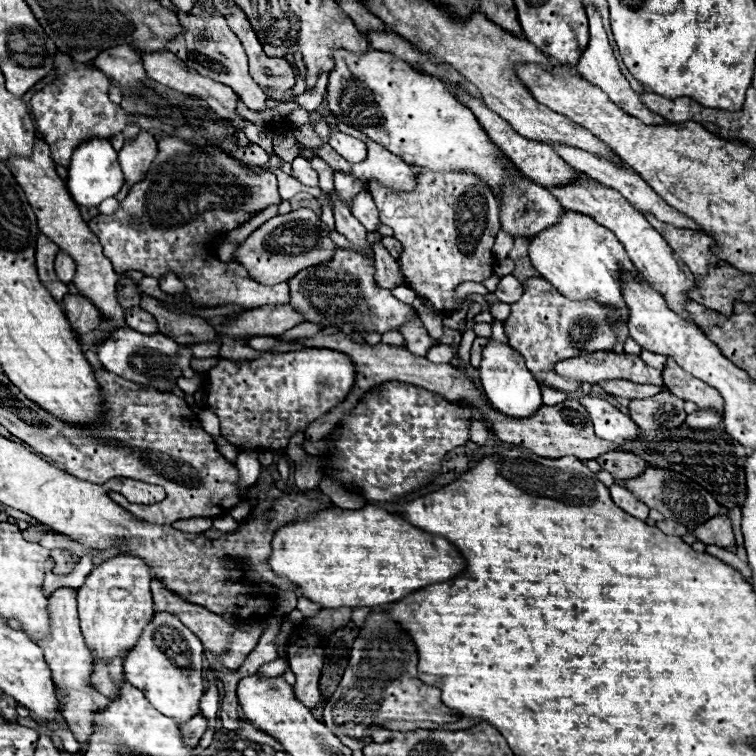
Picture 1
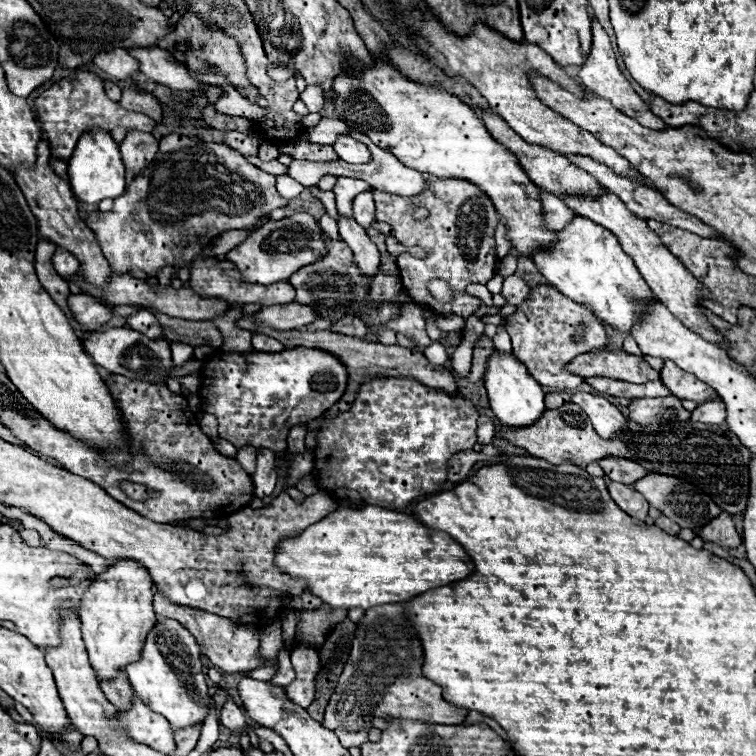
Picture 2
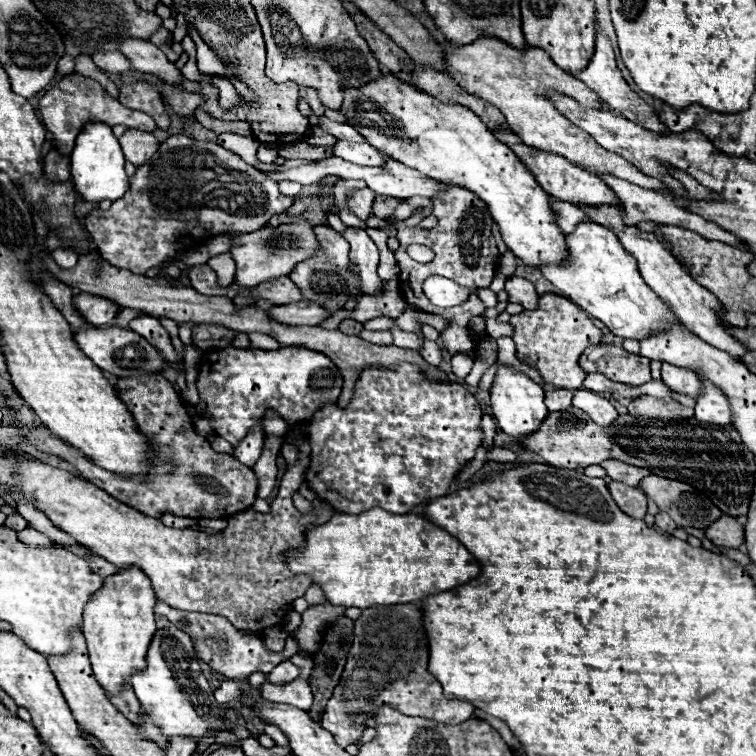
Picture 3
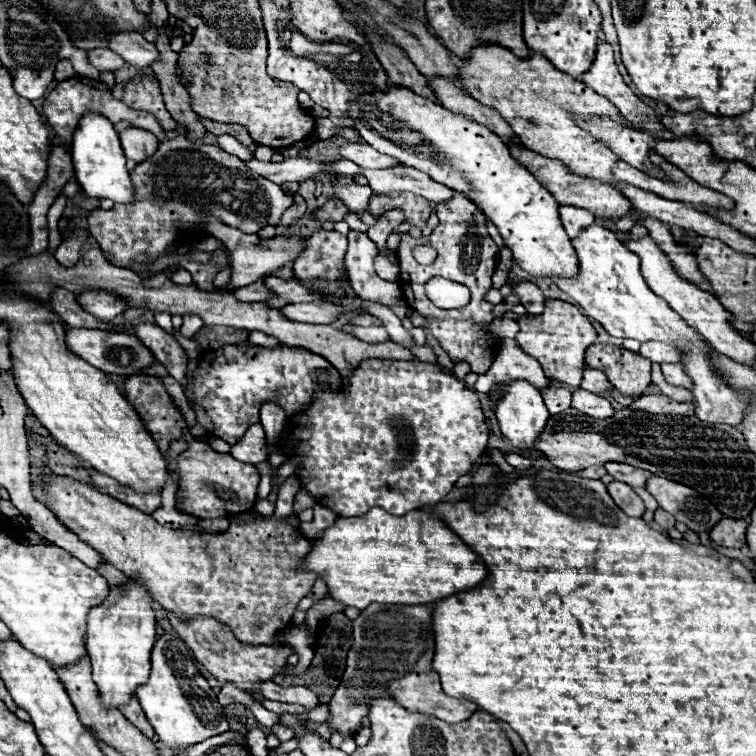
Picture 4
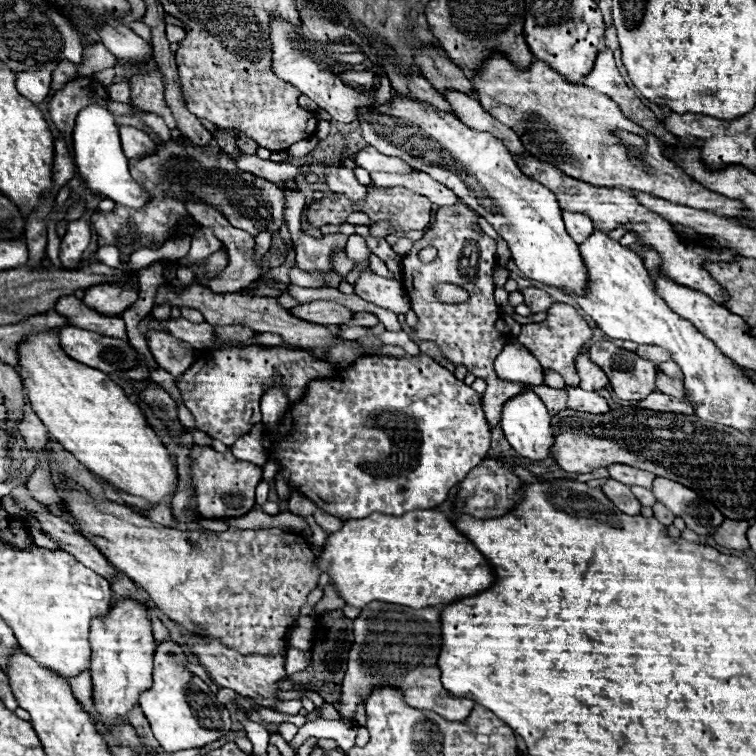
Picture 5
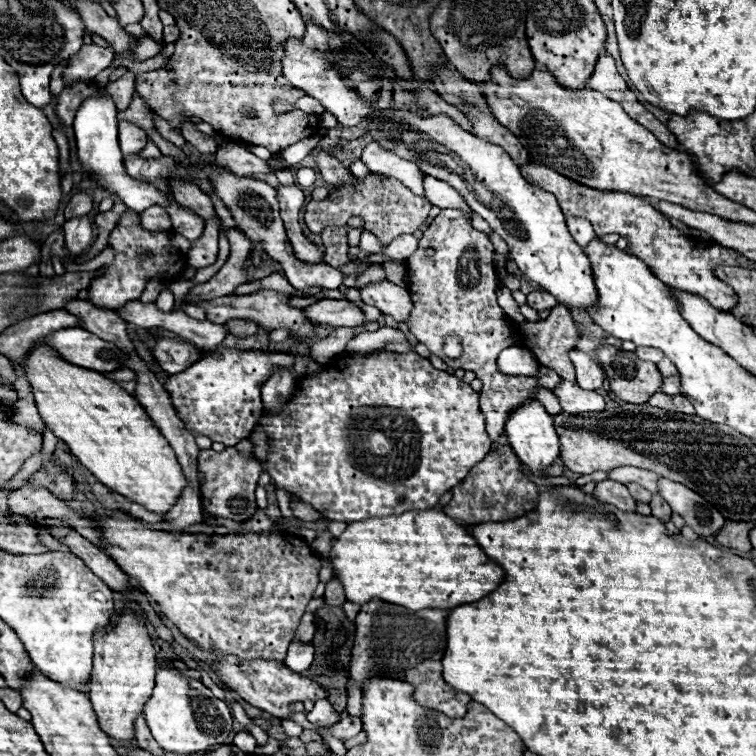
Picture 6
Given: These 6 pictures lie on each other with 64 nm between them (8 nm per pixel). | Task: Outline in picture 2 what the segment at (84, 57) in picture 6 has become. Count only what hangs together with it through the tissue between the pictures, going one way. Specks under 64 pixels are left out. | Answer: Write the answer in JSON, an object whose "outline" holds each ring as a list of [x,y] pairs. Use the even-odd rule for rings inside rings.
{"outline":[[[124,48],[106,52],[106,54],[98,54],[92,62],[100,70],[104,70],[108,76],[114,76],[118,80],[126,80],[128,76],[138,72],[138,62]]]}

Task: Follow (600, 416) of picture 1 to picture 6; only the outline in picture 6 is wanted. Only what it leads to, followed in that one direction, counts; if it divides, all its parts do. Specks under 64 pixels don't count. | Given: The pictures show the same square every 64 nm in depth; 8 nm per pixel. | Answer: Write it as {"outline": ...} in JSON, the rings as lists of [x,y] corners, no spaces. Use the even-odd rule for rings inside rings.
{"outline":[[[560,382],[554,390],[556,398],[562,404],[564,412],[580,414],[580,412],[600,412],[606,408],[604,398],[594,390],[584,390],[576,382]]]}

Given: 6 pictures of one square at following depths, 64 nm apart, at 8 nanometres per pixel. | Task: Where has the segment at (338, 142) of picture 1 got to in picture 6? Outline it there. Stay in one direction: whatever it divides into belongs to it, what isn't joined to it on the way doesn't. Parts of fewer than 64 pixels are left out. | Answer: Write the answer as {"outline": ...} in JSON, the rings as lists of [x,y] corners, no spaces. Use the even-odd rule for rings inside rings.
{"outline":[[[370,142],[364,148],[362,160],[370,168],[370,172],[392,176],[392,178],[400,180],[406,188],[410,188],[414,194],[424,196],[424,186],[422,186],[424,174],[420,172],[420,168],[414,162],[396,156],[394,152],[388,152],[378,142]]]}

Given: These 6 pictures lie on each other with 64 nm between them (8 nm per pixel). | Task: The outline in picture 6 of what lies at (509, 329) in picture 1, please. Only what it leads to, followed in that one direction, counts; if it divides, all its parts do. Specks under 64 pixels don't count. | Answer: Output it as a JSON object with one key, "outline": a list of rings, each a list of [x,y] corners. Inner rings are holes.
{"outline":[[[554,306],[550,316],[542,322],[524,322],[520,324],[520,332],[522,332],[522,338],[526,342],[526,346],[534,352],[536,360],[540,362],[540,366],[546,366],[550,370],[556,370],[564,380],[574,380],[574,366],[568,358],[568,352],[576,346],[576,340],[578,340],[578,334],[580,334],[582,326],[578,322],[572,320],[570,316],[570,310],[566,306]]]}

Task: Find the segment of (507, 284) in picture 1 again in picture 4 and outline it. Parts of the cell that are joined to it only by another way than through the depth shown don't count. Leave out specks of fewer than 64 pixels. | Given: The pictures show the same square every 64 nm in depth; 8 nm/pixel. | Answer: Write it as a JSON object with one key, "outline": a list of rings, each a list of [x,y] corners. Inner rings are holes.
{"outline":[[[522,282],[522,284],[512,284],[514,294],[520,296],[520,304],[528,310],[528,314],[540,314],[544,310],[544,294],[536,284]]]}

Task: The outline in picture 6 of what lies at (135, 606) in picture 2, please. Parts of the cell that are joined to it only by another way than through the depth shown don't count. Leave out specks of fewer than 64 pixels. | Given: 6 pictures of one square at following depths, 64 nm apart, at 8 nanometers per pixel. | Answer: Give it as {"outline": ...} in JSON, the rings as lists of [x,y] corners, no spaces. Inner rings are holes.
{"outline":[[[124,610],[116,616],[110,632],[94,634],[94,668],[90,678],[90,702],[94,706],[100,728],[118,742],[118,746],[134,746],[134,722],[144,712],[144,702],[150,698],[156,674],[156,650],[148,636],[144,618]]]}

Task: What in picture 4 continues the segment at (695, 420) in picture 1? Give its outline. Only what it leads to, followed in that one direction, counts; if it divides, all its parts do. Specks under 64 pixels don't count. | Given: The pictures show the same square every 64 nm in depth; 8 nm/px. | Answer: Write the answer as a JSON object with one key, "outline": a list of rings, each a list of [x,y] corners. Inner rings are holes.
{"outline":[[[596,224],[582,230],[580,236],[572,240],[572,244],[578,252],[580,272],[570,280],[554,278],[554,284],[572,296],[576,304],[580,304],[582,312],[600,322],[610,336],[632,338],[638,342],[658,340],[682,350],[682,366],[692,380],[696,416],[704,422],[740,426],[744,412],[754,402],[754,398],[748,394],[738,394],[722,380],[710,360],[712,346],[694,328],[686,326],[686,322],[682,322],[682,318],[674,314],[674,310],[662,298],[658,298],[650,286],[646,286],[646,280],[640,272],[640,258],[626,250],[614,232]]]}

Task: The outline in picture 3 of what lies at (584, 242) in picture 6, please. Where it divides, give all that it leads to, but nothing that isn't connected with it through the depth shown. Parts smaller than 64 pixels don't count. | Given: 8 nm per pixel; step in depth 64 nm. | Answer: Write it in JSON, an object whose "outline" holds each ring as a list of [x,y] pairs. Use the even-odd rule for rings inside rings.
{"outline":[[[550,198],[552,210],[554,210],[554,218],[558,222],[558,228],[566,234],[574,232],[574,226],[578,226],[578,222],[588,222],[590,218],[586,218],[586,214],[582,214],[582,208],[570,202],[558,202],[554,198]]]}

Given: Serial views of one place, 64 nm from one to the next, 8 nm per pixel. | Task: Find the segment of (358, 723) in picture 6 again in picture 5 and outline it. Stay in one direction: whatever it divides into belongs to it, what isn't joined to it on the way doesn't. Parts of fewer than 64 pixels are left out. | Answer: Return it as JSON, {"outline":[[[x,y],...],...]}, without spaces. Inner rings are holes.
{"outline":[[[316,720],[316,722],[306,722],[294,740],[290,742],[292,748],[300,748],[306,738],[332,738],[340,744],[342,750],[350,750],[354,746],[354,738],[358,732],[358,724],[354,722],[340,722],[340,720]]]}

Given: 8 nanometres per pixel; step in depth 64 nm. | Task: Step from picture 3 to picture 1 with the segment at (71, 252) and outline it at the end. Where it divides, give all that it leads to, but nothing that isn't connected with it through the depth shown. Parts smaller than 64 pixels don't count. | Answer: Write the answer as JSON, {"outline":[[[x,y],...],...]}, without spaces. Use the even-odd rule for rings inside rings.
{"outline":[[[58,252],[56,254],[56,274],[58,278],[62,278],[62,282],[72,282],[74,274],[76,274],[76,262],[66,254],[66,252]]]}

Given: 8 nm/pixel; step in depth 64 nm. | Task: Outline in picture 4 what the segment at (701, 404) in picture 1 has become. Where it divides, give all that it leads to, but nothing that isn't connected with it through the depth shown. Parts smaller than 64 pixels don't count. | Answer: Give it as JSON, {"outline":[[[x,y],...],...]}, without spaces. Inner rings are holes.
{"outline":[[[662,364],[662,372],[664,372],[664,378],[674,384],[674,386],[680,386],[680,388],[692,388],[692,382],[690,378],[684,374],[682,370],[682,364]]]}

